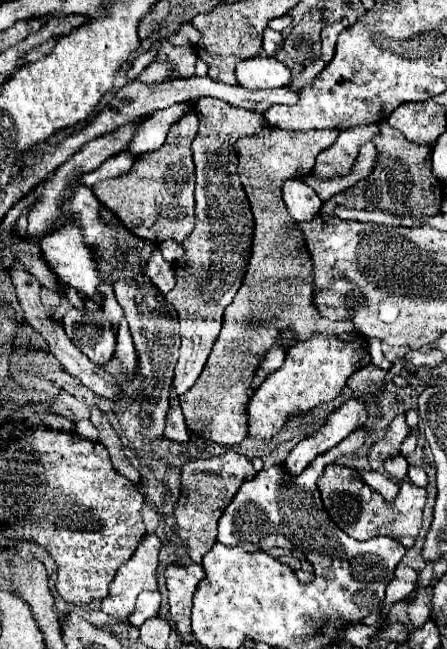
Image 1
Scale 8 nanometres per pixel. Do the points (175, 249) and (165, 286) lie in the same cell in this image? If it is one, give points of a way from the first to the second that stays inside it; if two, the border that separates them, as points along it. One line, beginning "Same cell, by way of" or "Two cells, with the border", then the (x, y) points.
Two cells, with the border (158, 247), (160, 249), (160, 252), (162, 253), (162, 256), (168, 262), (170, 262), (170, 264), (174, 265)

